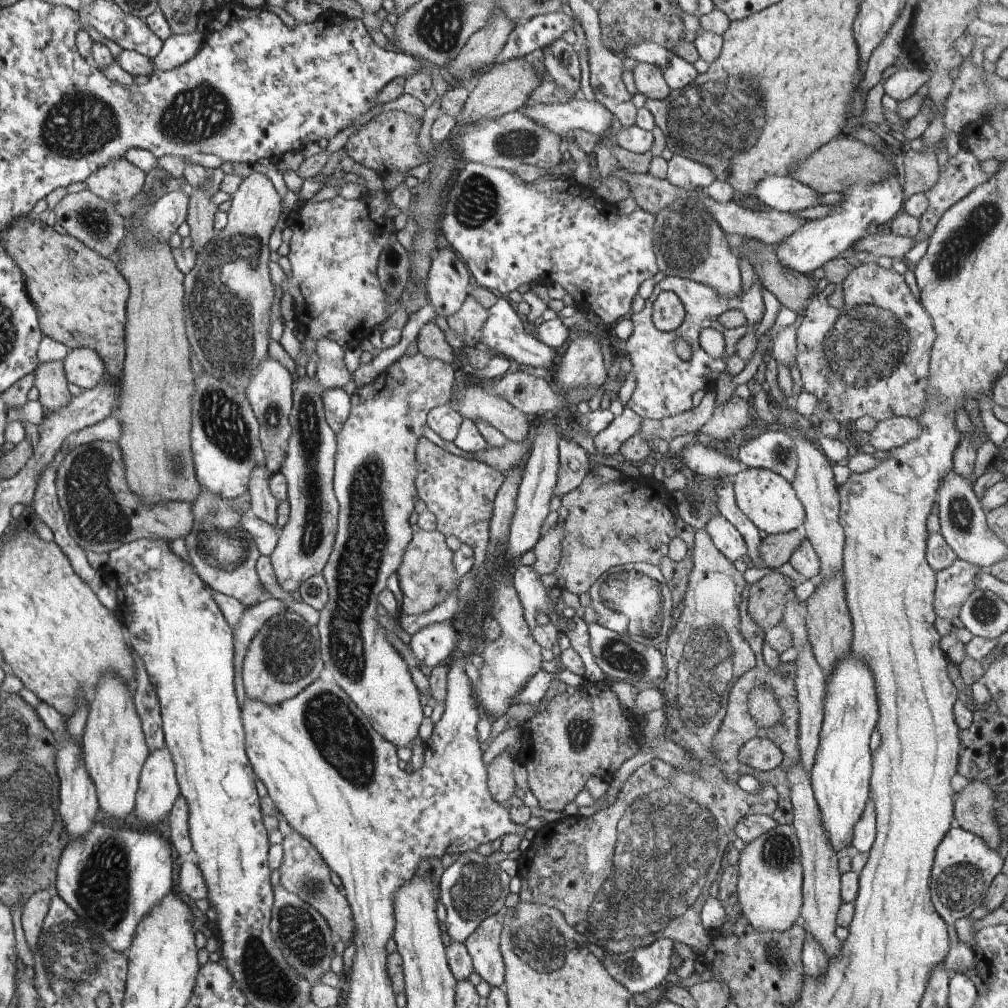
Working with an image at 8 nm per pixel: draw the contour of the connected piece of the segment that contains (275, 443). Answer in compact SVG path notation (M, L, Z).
M265 358L256 370L253 382L249 386L250 406L260 423L260 439L262 450L265 451L265 466L273 474L281 470L288 454L290 432L290 408L292 408L292 376L284 366L270 358Z

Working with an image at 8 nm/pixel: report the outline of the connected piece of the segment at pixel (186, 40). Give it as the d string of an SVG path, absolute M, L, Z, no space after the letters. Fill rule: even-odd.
M190 33L183 35L170 35L164 40L164 48L153 58L158 70L171 71L189 61L201 48L204 35Z

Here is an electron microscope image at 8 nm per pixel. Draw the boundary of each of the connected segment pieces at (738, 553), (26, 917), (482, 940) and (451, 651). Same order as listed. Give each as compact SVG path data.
M724 515L712 517L705 526L705 531L726 558L736 564L739 564L741 559L747 560L747 544L744 537Z
M41 890L33 894L22 908L22 924L25 932L26 942L30 948L36 948L38 937L40 936L43 922L48 914L51 898L51 890Z
M510 909L489 916L465 942L473 960L473 970L491 987L503 988L505 984L506 962L500 942L507 919L512 918L508 914L511 914Z
M437 622L411 636L409 645L421 666L434 668L455 654L459 634L452 622Z

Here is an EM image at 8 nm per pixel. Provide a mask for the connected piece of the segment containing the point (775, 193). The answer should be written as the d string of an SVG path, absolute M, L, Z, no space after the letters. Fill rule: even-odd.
M790 176L762 179L754 195L770 208L791 213L820 204L821 196L811 186Z

